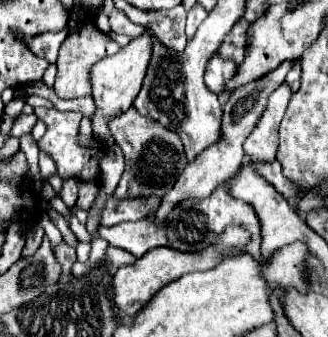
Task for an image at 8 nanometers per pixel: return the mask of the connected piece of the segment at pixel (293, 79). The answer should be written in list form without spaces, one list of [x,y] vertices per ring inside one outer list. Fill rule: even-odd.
[[[296,60],[296,65],[292,67],[292,71],[286,75],[286,83],[290,85],[290,89],[292,89],[292,93],[296,93],[298,91],[298,87],[300,87],[300,76],[301,76],[301,60]]]

